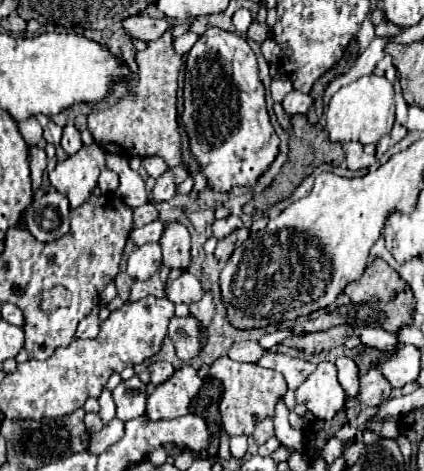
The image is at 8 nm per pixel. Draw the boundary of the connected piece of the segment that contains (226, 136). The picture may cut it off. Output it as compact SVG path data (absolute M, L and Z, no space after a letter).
M209 28L187 54L183 112L191 156L199 164L207 186L231 192L235 186L253 186L279 154L279 136L271 130L265 106L265 86L247 40L235 32Z

